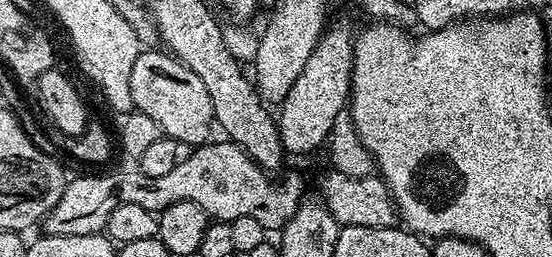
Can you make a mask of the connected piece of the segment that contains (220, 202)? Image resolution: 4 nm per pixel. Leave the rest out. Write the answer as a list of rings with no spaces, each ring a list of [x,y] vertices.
[[[208,141],[184,154],[179,164],[162,177],[145,177],[137,169],[111,171],[108,175],[83,175],[66,184],[61,201],[53,205],[41,227],[46,234],[97,235],[106,228],[109,213],[117,205],[141,205],[156,213],[163,211],[177,201],[193,201],[205,209],[215,221],[230,221],[237,217],[253,217],[261,221],[264,232],[278,232],[297,213],[299,204],[304,202],[303,179],[299,175],[287,175],[278,183],[275,177],[263,170],[230,141],[215,143]]]

